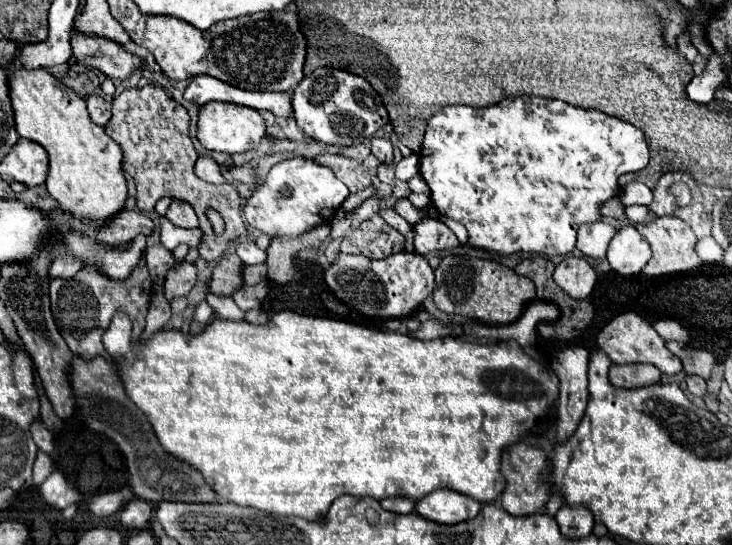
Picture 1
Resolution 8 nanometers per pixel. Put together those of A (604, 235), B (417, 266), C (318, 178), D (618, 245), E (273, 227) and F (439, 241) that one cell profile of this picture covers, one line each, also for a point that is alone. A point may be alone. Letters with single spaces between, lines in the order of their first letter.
A
B
C E
D
F

